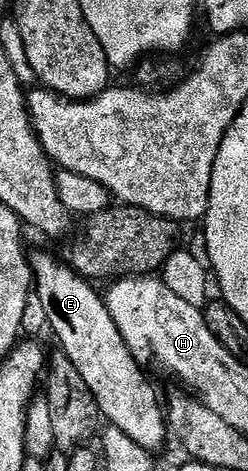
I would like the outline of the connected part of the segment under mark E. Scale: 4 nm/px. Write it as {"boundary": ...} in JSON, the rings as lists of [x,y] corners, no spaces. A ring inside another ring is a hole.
{"boundary":[[[31,253],[30,266],[34,269],[37,305],[38,302],[42,305],[42,314],[46,317],[47,324],[54,329],[55,336],[58,337],[57,345],[66,353],[68,360],[76,364],[80,376],[84,376],[84,384],[88,384],[96,400],[99,415],[105,421],[107,418],[110,426],[118,426],[120,432],[136,440],[136,444],[140,444],[145,450],[158,452],[166,442],[166,434],[168,435],[168,419],[164,413],[163,403],[158,403],[158,394],[154,391],[153,384],[146,379],[145,372],[142,371],[145,370],[143,363],[134,359],[124,336],[120,336],[120,328],[116,328],[108,312],[105,297],[101,293],[97,294],[90,287],[93,285],[69,265],[61,266],[60,263],[54,262],[50,254]]]}

